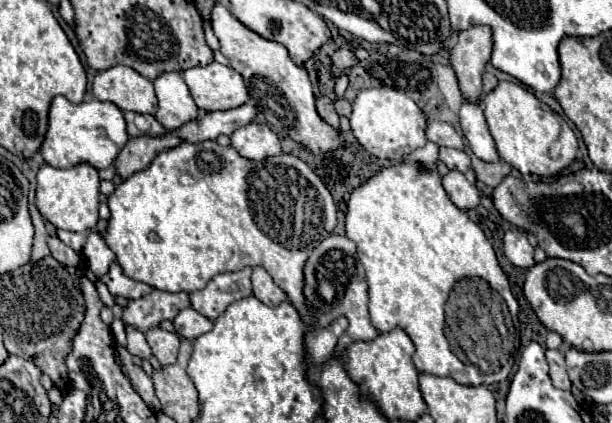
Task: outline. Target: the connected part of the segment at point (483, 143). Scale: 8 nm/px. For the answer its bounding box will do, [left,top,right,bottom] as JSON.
[460,103,500,163]

